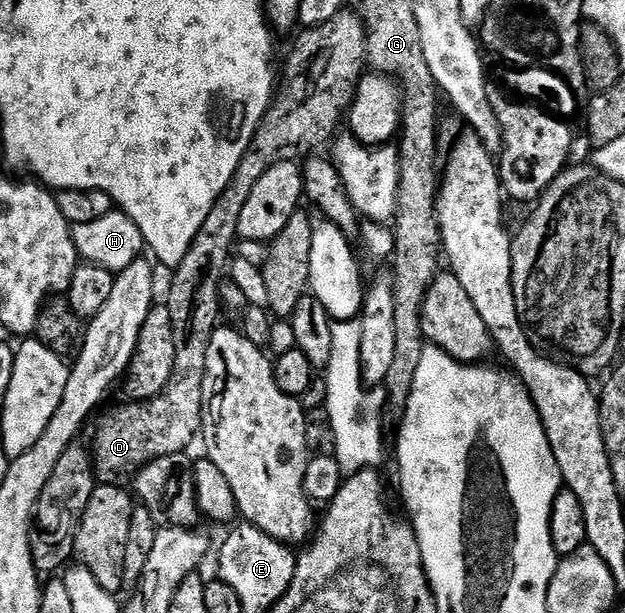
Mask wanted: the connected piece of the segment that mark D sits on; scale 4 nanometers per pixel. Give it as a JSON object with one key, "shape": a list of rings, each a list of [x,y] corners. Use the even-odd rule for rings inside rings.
{"shape":[[[174,322],[177,337],[180,341],[177,360],[175,361],[177,373],[171,382],[163,389],[162,394],[146,400],[128,401],[128,406],[119,406],[112,414],[103,418],[99,431],[95,434],[95,448],[93,447],[94,470],[96,475],[104,483],[115,484],[119,478],[130,479],[139,473],[145,464],[157,460],[161,456],[170,454],[182,454],[188,449],[187,445],[199,434],[199,429],[205,426],[205,394],[203,398],[203,370],[208,369],[207,345],[195,344],[191,336],[191,324],[189,322]]]}

